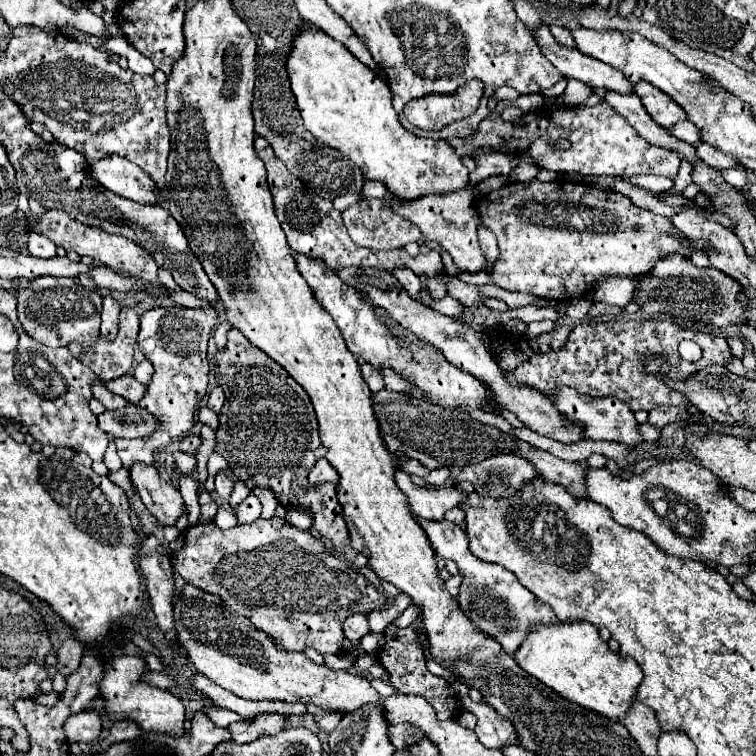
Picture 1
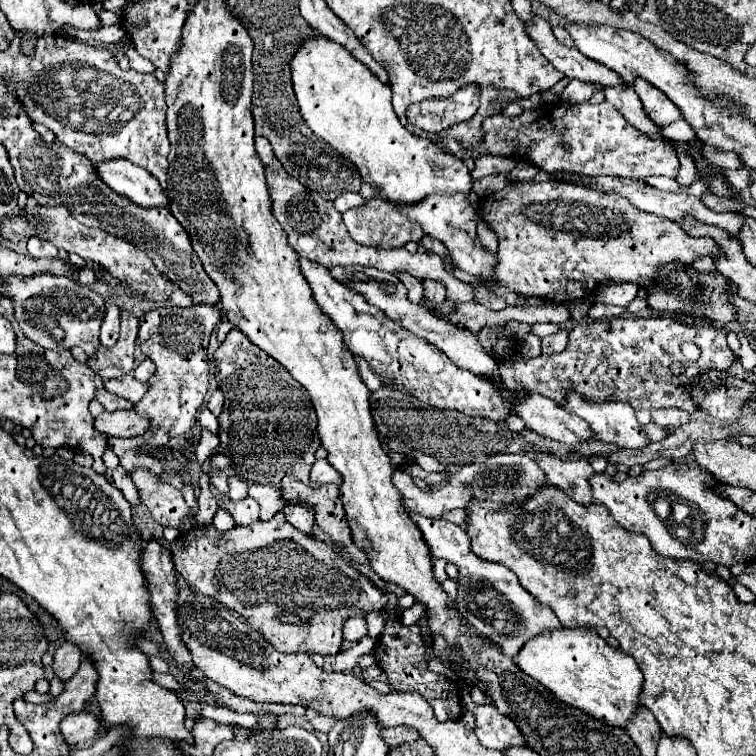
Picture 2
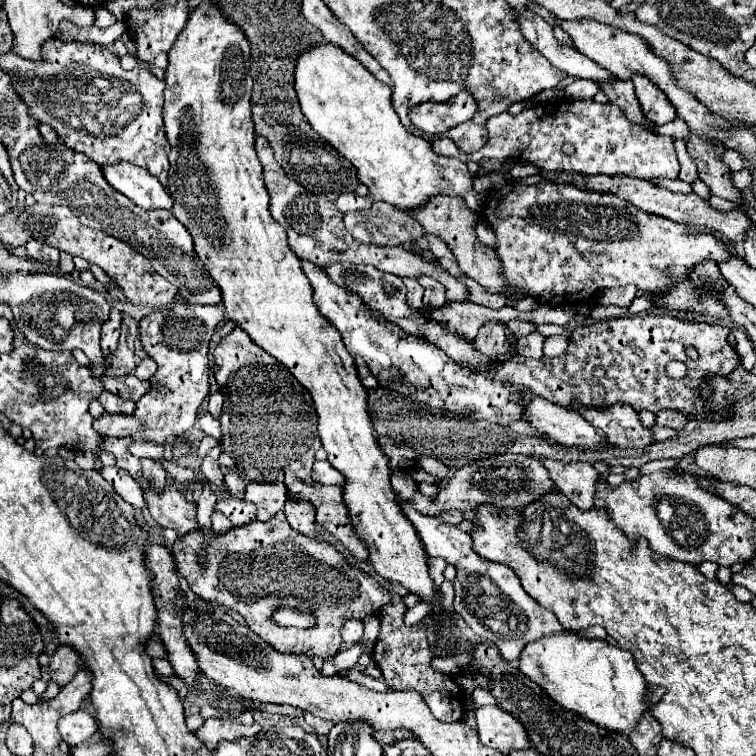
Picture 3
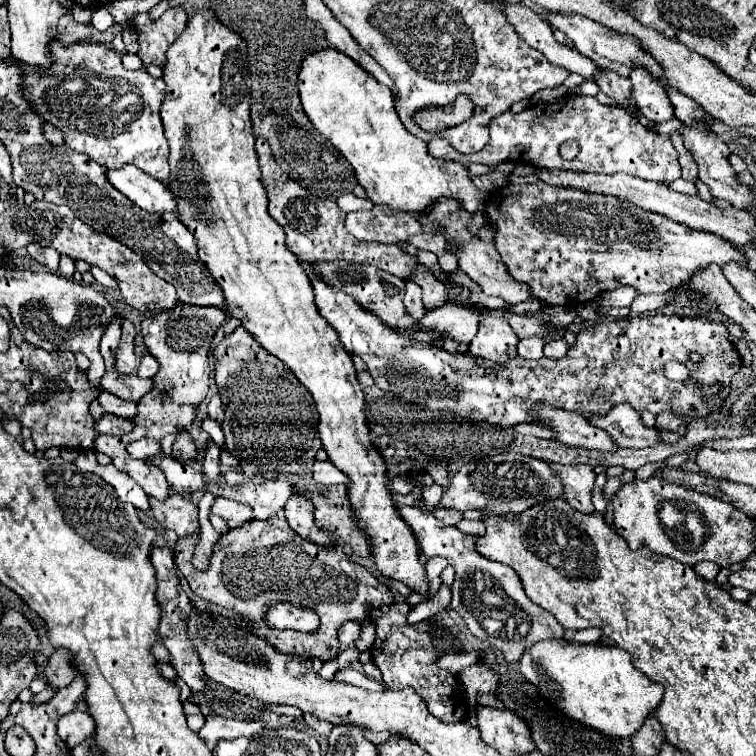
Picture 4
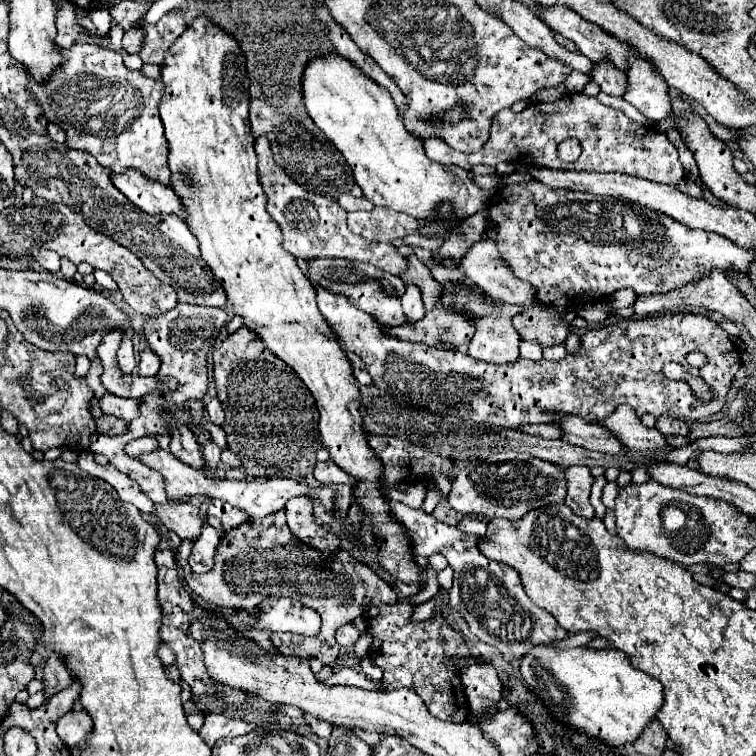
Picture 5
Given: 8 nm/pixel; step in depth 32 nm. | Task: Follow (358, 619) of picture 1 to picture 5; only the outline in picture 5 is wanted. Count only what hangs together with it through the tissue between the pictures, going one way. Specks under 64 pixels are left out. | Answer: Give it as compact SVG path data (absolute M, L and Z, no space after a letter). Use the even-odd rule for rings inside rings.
M348 622L348 624L344 624L344 626L340 626L340 628L336 630L336 640L338 640L338 644L344 646L344 648L354 646L354 642L358 640L358 636L360 636L360 632L358 632L358 628L356 628L352 622Z

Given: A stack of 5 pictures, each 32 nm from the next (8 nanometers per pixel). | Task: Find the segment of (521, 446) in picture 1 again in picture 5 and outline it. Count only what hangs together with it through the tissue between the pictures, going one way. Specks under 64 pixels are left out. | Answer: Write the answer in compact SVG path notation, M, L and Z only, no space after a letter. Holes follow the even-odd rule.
M568 466L562 470L564 470L564 478L566 478L566 490L568 490L564 502L578 516L592 518L594 508L590 504L590 488L592 488L594 476L592 476L590 468L588 466Z

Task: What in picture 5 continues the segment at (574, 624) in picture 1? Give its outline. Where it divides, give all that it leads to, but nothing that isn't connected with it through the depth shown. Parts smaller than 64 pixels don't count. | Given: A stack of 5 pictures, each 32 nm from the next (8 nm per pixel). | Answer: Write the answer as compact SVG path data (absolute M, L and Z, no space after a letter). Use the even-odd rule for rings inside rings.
M552 644L534 646L520 664L526 684L552 708L558 720L568 720L572 728L592 732L612 746L632 744L644 726L656 716L662 704L662 684L652 676L632 668L622 650L594 650L586 646L556 648Z

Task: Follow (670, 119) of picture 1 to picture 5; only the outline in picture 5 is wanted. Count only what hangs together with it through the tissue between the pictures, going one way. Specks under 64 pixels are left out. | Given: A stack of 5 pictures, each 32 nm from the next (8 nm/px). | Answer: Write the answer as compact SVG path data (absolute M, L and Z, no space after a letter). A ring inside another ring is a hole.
M630 56L628 64L628 90L624 100L628 100L652 122L662 122L670 118L672 104L670 96L666 94L664 78L642 58Z

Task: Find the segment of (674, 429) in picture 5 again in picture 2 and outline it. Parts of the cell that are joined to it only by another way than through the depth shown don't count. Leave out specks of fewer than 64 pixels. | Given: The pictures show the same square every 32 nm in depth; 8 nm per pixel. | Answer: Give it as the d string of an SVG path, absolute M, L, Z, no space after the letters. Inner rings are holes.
M658 408L652 412L652 422L662 426L662 428L668 428L668 426L682 426L690 420L690 414L684 412L682 408Z

